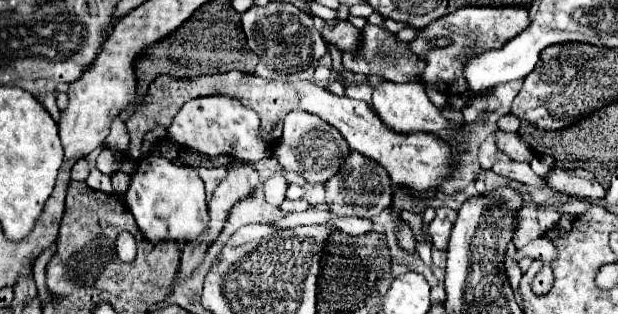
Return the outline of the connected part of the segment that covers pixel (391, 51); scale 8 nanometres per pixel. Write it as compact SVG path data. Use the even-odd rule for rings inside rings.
M366 25L362 29L362 45L360 45L360 57L364 59L364 65L360 65L360 71L362 75L378 75L386 81L420 81L424 85L426 91L428 91L428 97L430 101L437 107L441 108L446 104L447 97L444 93L440 93L436 87L424 83L420 77L426 62L424 59L418 59L418 57L408 49L408 43L398 41L396 39L396 33L390 33L386 31L384 27L380 25ZM376 57L380 57L382 61L376 61ZM406 63L406 65L404 65Z

